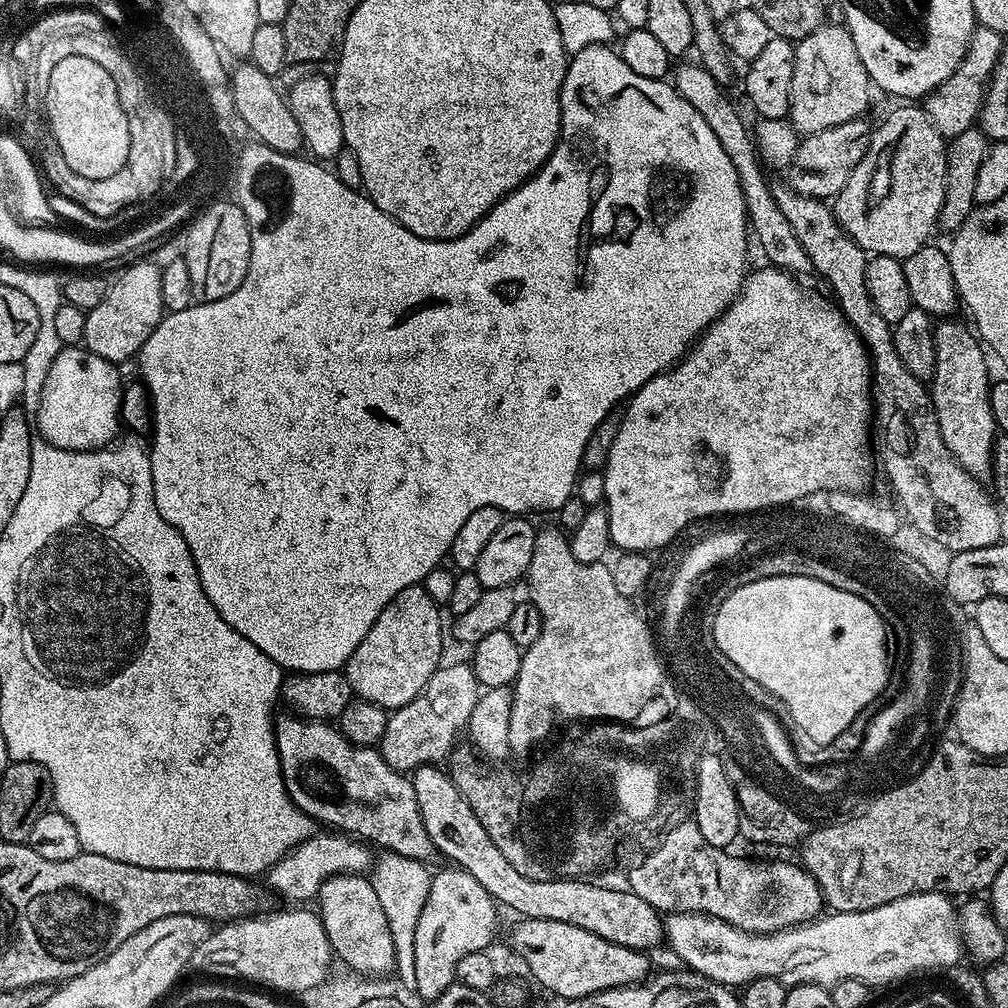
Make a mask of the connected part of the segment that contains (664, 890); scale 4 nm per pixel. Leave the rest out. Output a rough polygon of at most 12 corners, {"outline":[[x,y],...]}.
{"outline":[[685,818],[629,870],[661,914],[747,932],[821,915],[799,863],[710,846]]}

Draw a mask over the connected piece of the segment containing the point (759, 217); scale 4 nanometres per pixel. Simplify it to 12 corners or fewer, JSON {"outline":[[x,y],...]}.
{"outline":[[699,63],[677,67],[678,94],[714,130],[769,265],[813,271],[782,214],[753,133]]}

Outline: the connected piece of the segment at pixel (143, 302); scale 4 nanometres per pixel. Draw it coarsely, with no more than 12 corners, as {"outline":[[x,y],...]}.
{"outline":[[132,264],[88,312],[83,347],[114,365],[165,315],[160,268]]}

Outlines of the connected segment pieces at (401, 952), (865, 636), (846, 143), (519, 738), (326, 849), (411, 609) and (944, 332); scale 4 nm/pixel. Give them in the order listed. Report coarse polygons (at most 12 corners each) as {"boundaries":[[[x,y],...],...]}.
{"boundaries":[[[384,850],[370,879],[394,938],[394,976],[414,982],[414,930],[433,873]],[[737,583],[718,650],[825,746],[883,693],[857,594]],[[857,118],[804,136],[790,168],[795,192],[836,197],[874,128]],[[541,527],[542,614],[511,685],[510,753],[563,720],[632,715],[653,629],[607,563]],[[320,830],[266,873],[288,902],[315,901],[338,874],[373,867],[367,843]],[[423,586],[378,614],[342,671],[406,706],[441,667],[441,605]],[[967,323],[935,325],[932,405],[950,454],[992,476],[998,435],[986,348]]]}

